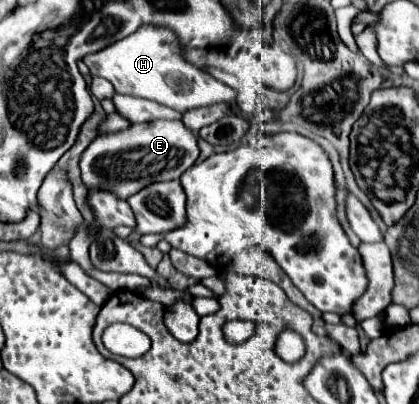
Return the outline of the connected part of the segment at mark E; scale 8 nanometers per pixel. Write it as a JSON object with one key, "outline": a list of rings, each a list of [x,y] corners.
{"outline":[[[150,121],[138,123],[130,129],[98,135],[82,153],[80,169],[82,183],[88,191],[110,191],[118,199],[128,199],[146,185],[158,181],[174,181],[188,167],[196,163],[200,155],[196,135],[184,127],[182,121]]]}

